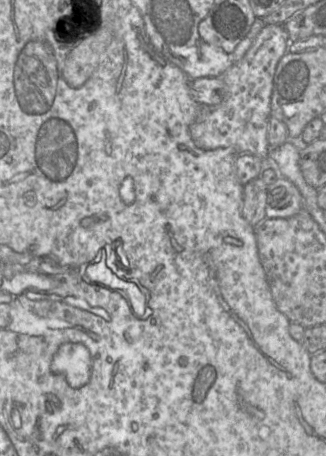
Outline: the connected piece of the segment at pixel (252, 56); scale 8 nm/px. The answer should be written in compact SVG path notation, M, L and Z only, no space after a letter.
M268 24L263 27L243 58L222 75L226 85L226 93L222 102L216 106L200 107L200 112L192 125L192 136L198 147L204 150L227 148L236 153L236 155L251 154L263 160L264 166L269 165L267 159L269 154L267 131L271 116L273 80L277 64L287 53L289 44L289 36L284 25Z

